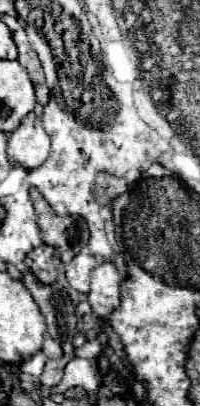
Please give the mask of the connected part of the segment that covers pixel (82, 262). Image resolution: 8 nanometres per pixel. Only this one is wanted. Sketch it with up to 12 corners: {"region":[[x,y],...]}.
{"region":[[87,252],[65,264],[71,288],[87,294],[99,260]]}

